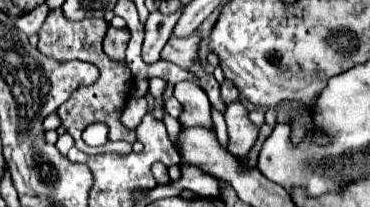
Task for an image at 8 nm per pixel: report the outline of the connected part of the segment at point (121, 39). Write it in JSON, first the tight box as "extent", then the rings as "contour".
{"extent":[103,27,131,63],"contour":[[[109,27],[107,35],[105,35],[105,41],[103,41],[103,51],[119,61],[119,63],[125,63],[125,49],[127,49],[127,43],[131,39],[131,31],[125,27],[125,29],[115,29],[115,27]]]}

